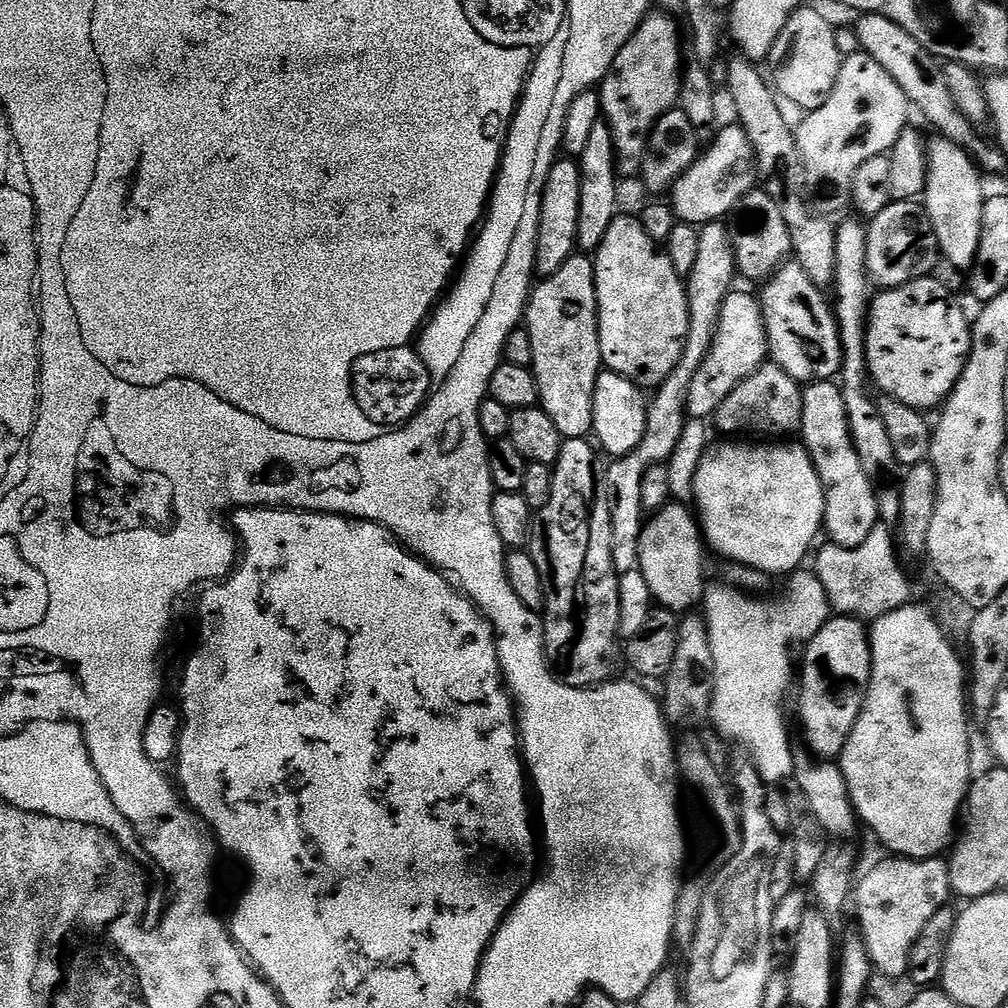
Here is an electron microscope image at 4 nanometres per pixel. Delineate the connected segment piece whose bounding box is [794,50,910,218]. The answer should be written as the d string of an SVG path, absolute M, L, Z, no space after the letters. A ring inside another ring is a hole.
M863 50L840 61L838 78L830 98L818 110L807 113L794 131L804 163L804 183L812 211L829 218L852 204L854 174L869 158L892 151L894 142L909 127L910 105L902 86Z

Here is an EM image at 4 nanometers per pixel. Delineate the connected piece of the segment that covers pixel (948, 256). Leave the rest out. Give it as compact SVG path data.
M936 134L933 137L933 140L929 139L926 144L928 149L928 181L924 187L922 203L930 222L934 226L934 234L940 243L941 257L945 261L949 260L956 268L968 270L976 262L978 242L982 234L982 210L986 199L983 180L985 177L976 161L964 149L947 140L945 136Z

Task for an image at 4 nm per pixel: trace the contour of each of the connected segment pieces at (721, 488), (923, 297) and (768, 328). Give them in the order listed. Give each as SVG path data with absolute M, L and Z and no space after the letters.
M732 438L725 439L723 442L725 444L713 443L702 454L702 458L698 462L698 474L694 478L692 495L703 539L711 551L713 548L718 555L725 556L726 559L730 560L728 562L733 565L753 568L756 571L763 572L765 577L768 578L772 578L772 576L787 577L803 565L800 563L807 558L808 551L812 548L812 543L819 536L822 536L824 527L824 487L814 470L814 462L810 458L810 454L805 450L803 443L800 442L795 442L796 444L788 444L792 442L737 442Z
M924 276L901 288L877 291L868 306L866 362L871 383L875 387L877 384L884 391L885 397L921 410L939 409L952 395L954 386L966 366L972 345L970 316L964 313L963 306L952 297L951 290L936 279Z
M795 262L783 264L763 288L764 293L759 293L758 299L764 316L764 333L768 339L771 363L786 370L786 374L797 382L839 377L844 355L838 338L836 314L829 297L814 286L814 282L810 282L806 270Z

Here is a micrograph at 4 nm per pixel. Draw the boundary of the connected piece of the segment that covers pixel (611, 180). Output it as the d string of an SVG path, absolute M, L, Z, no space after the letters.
M599 122L594 126L587 140L586 150L578 157L580 164L580 188L578 194L580 203L576 207L576 221L578 222L575 247L584 254L594 254L598 246L602 246L602 238L606 238L606 230L610 230L610 222L618 215L616 203L620 200L620 188L616 185L618 173L616 170L616 151L614 138L610 126Z

